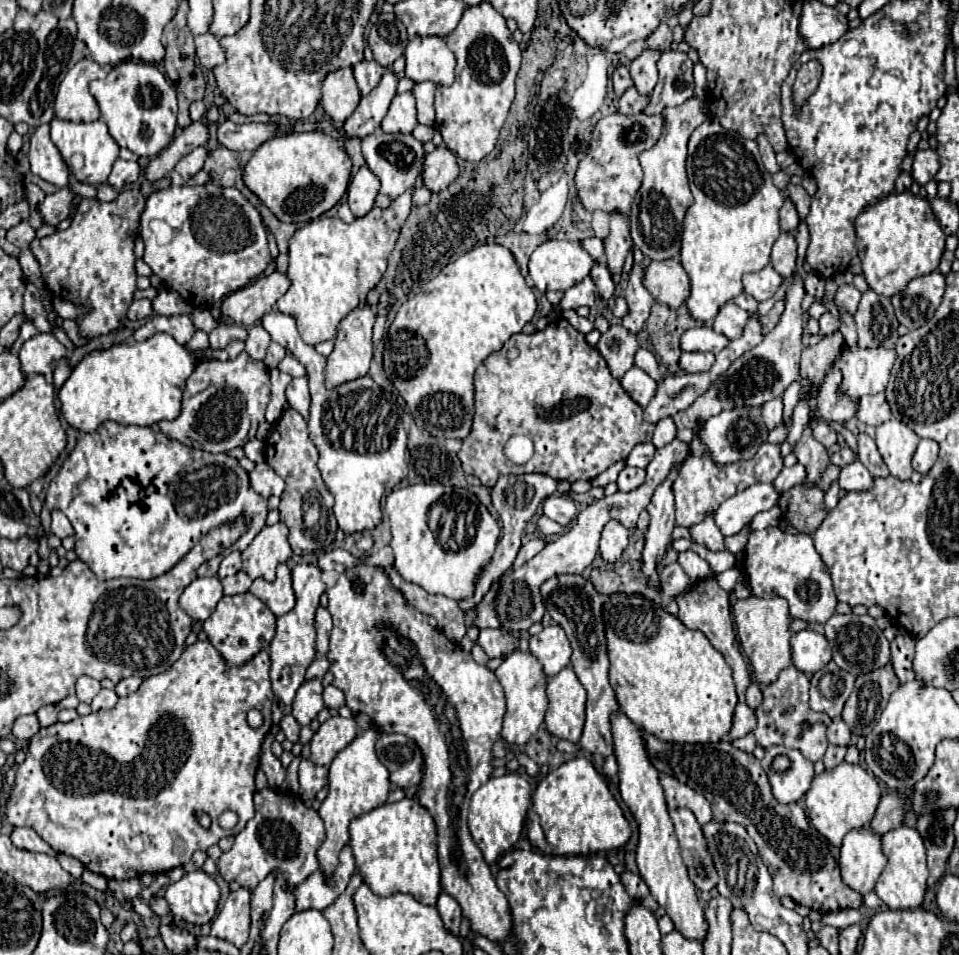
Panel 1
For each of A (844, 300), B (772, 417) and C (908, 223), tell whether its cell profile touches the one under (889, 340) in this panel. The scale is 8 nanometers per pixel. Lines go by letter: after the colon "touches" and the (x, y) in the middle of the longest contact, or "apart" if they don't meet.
A: touches (858, 304)
B: apart
C: touches (879, 295)

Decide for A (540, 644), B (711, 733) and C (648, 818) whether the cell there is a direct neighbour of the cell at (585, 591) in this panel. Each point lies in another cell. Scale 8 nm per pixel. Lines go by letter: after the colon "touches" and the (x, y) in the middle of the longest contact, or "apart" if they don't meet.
A: touches (567, 639)
B: touches (608, 657)
C: touches (612, 730)

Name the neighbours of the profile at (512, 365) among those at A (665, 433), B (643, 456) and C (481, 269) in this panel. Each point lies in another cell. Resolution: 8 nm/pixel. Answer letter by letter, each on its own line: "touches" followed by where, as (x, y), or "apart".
A: touches (652, 433)
B: touches (635, 446)
C: touches (473, 376)

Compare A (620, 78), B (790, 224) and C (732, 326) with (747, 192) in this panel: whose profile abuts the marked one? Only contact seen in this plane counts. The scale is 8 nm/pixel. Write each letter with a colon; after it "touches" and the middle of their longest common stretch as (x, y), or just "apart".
A: apart
B: touches (778, 213)
C: touches (719, 309)

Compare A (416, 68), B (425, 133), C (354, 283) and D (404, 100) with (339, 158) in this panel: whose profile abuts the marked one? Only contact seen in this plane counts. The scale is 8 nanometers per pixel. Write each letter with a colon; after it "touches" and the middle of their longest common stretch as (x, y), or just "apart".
A: apart
B: apart
C: touches (313, 219)
D: apart

